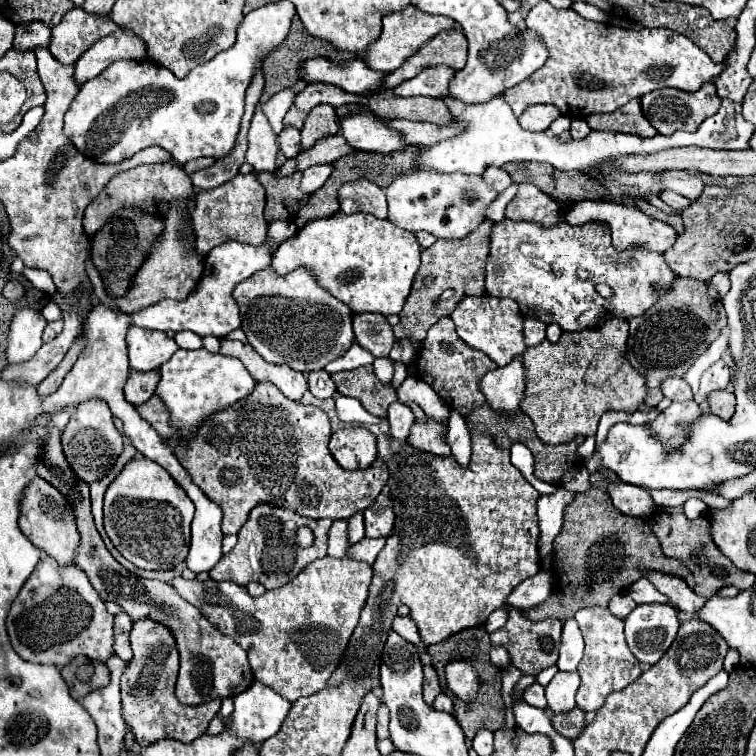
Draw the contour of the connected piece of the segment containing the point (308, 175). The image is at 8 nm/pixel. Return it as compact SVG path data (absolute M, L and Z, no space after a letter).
M314 165L314 167L308 167L306 171L302 171L302 183L300 183L300 189L308 195L312 195L316 189L320 189L326 179L330 177L332 173L332 165Z

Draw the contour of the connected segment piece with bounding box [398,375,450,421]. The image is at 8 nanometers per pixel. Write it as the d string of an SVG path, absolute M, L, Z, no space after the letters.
M408 375L406 381L398 387L398 399L402 403L416 403L422 407L422 411L436 419L436 421L446 421L450 415L450 409L444 401L440 401L438 393L426 385L426 381L420 381L414 375Z

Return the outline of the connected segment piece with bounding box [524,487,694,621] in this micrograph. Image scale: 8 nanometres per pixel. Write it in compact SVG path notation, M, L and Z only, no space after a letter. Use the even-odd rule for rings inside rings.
M592 487L586 493L578 493L574 501L566 507L564 525L554 539L554 559L558 573L554 575L554 585L558 583L560 589L556 589L542 605L524 611L524 617L530 621L542 621L548 615L566 621L574 617L576 609L582 609L584 605L606 607L612 595L626 593L628 585L636 583L644 575L644 571L652 569L678 575L688 581L690 587L694 587L690 569L682 561L676 561L672 557L668 559L662 553L660 543L654 537L648 521L642 517L628 517L620 513L612 505L608 493L598 487ZM582 583L592 585L592 593L586 593L582 601L576 601L572 597L572 591Z

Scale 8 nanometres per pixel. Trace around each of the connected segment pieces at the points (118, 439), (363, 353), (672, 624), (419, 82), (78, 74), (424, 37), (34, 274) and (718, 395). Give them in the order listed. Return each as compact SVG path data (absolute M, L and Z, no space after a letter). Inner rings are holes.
M90 399L76 407L74 415L70 417L62 433L61 443L64 447L64 455L70 467L74 469L74 473L86 483L102 479L108 473L108 469L112 468L118 455L122 453L122 435L110 423L112 423L112 413L108 403L102 399ZM100 429L106 429L106 431L100 431Z
M354 343L354 347L348 349L348 353L346 353L344 357L338 357L336 361L328 363L328 365L324 367L324 371L332 375L332 373L336 373L336 371L348 371L348 369L354 369L354 367L358 367L358 365L372 363L372 361L374 361L374 357L372 357L366 349L362 349L358 343Z
M636 605L624 619L626 643L634 657L654 665L672 645L678 631L678 611L672 605Z
M446 65L430 67L418 73L414 79L404 81L398 89L394 89L400 97L412 95L426 95L426 97L446 97L448 95L448 81L454 77L454 71Z
M120 29L108 37L96 41L74 65L74 81L76 85L84 85L88 79L94 79L110 61L118 59L142 59L146 55L146 47L138 35L128 29Z
M410 5L408 9L404 9L404 13L392 13L388 17L384 17L384 27L382 27L382 35L378 37L378 41L372 43L372 49L368 49L368 57L364 59L368 65L384 71L384 73L392 73L396 71L408 57L412 57L426 41L430 41L432 37L436 37L436 33L440 31L450 31L456 29L458 23L450 21L444 15L432 15L432 13L422 13L420 9L414 9L414 5Z
M26 267L26 269L24 269L24 275L26 275L26 279L30 279L30 281L32 281L32 285L34 285L34 287L38 287L38 289L42 289L42 291L50 293L50 295L54 295L54 293L56 293L56 285L54 285L52 275L50 275L48 271Z
M722 389L722 391L712 391L708 395L708 405L710 411L722 419L730 419L734 415L736 409L736 397L730 389Z

